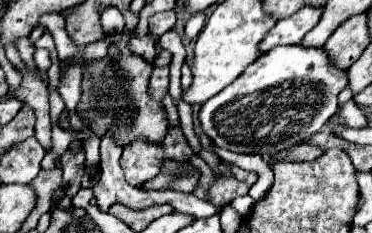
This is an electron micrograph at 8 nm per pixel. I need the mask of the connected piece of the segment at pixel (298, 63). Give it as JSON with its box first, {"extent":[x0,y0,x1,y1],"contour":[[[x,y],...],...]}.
{"extent":[198,45,348,155],"contour":[[[280,45],[264,53],[250,65],[234,83],[222,89],[218,95],[210,97],[198,113],[200,125],[210,141],[218,147],[236,153],[258,153],[276,155],[278,151],[290,149],[292,145],[306,141],[310,135],[318,133],[326,121],[334,115],[338,93],[348,85],[348,73],[334,65],[332,57],[324,47],[304,47],[304,45]]]}

